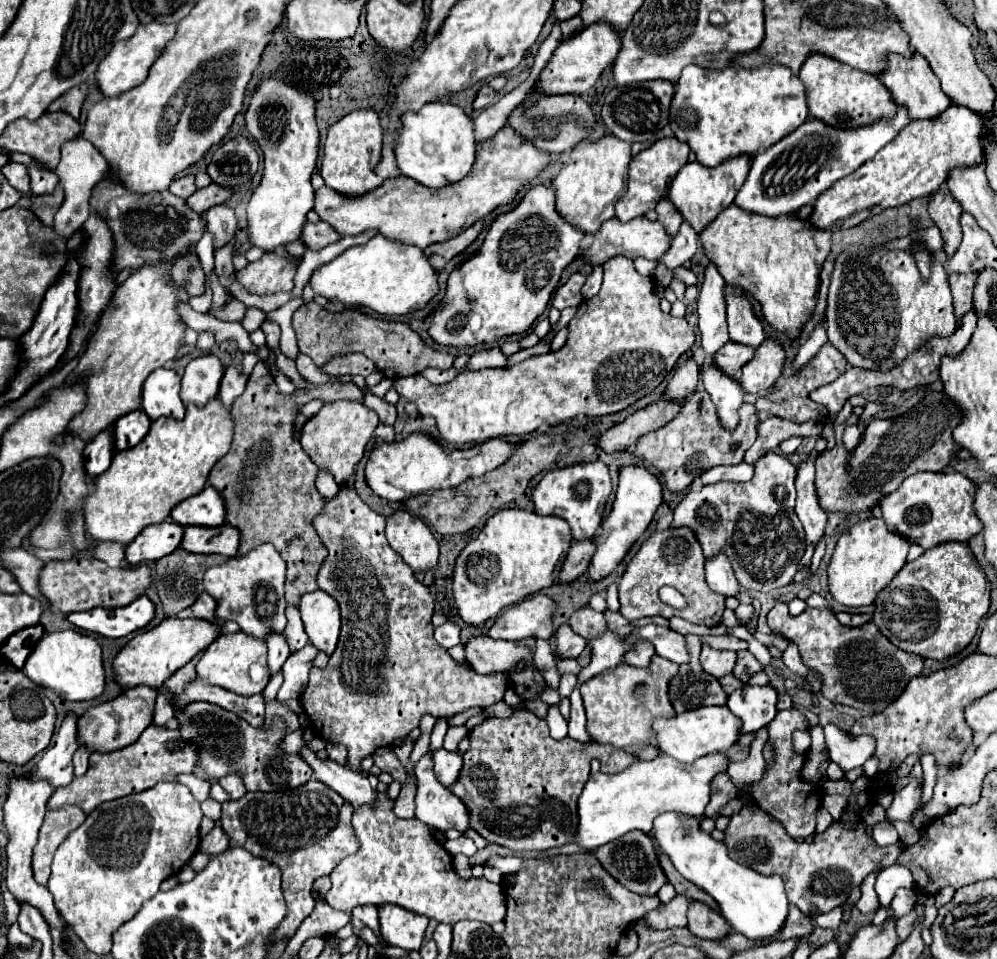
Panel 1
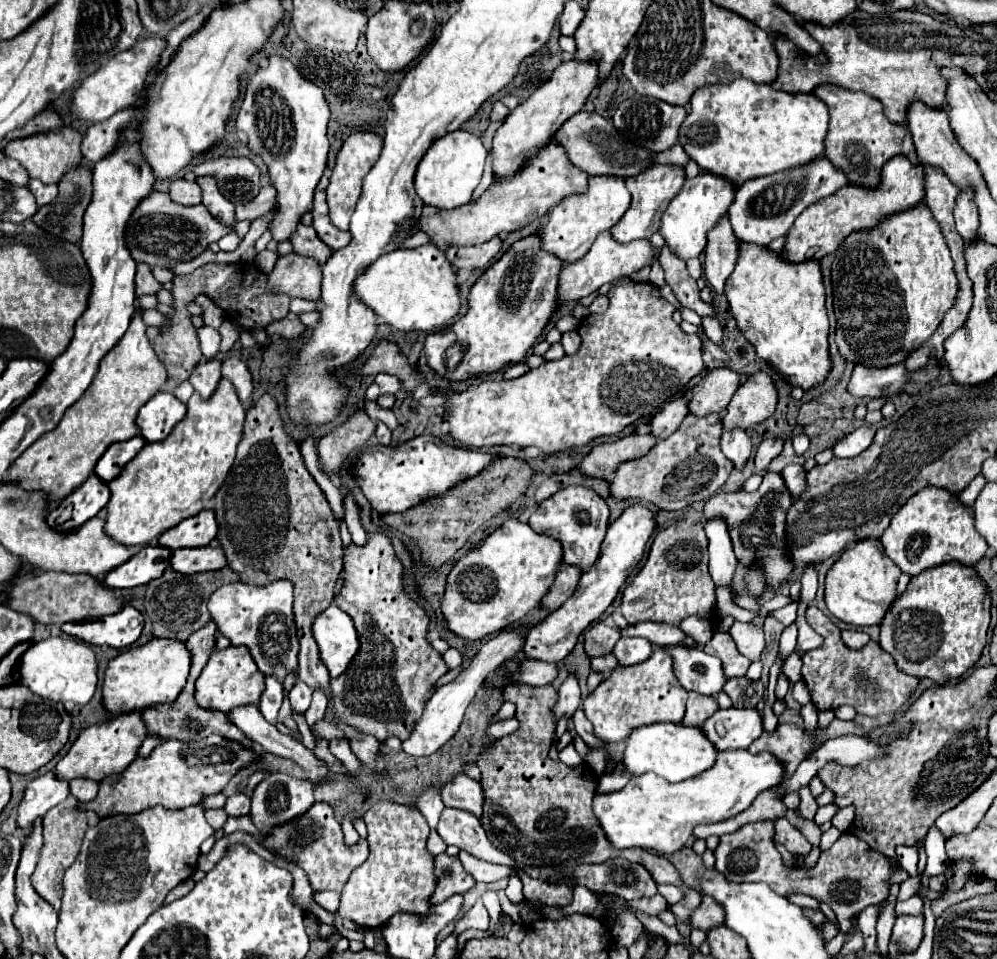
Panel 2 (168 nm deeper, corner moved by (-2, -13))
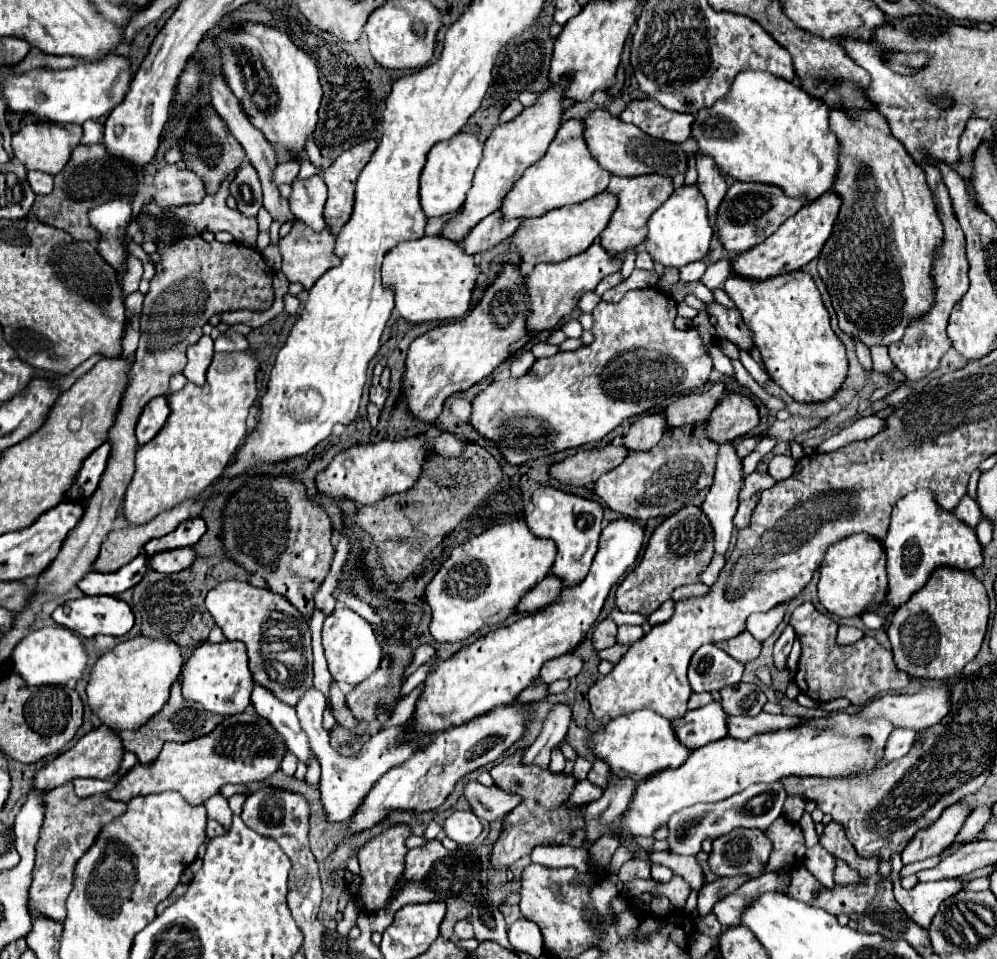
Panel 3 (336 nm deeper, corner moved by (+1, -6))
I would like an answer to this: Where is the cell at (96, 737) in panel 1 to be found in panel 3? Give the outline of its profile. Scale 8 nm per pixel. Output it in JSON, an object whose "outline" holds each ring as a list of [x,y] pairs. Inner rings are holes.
{"outline":[[[101,725],[97,729],[91,729],[87,735],[83,735],[71,749],[67,749],[65,753],[57,755],[51,763],[47,763],[43,769],[37,771],[37,775],[33,777],[33,789],[39,793],[47,793],[63,783],[69,783],[77,777],[89,777],[89,779],[107,779],[111,777],[117,769],[119,763],[123,759],[123,747],[119,743],[119,737],[113,729]]]}

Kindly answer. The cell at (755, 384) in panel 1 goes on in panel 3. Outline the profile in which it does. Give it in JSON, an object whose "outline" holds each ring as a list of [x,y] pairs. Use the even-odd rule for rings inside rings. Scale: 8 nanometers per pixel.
{"outline":[[[725,395],[707,419],[707,435],[715,443],[735,441],[759,425],[759,411],[751,397]]]}

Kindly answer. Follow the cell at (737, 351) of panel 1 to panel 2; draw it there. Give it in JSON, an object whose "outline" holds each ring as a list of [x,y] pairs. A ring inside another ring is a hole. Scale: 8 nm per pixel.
{"outline":[[[712,368],[694,388],[690,398],[690,412],[696,416],[706,416],[712,412],[722,412],[734,392],[740,386],[740,376],[728,368]]]}

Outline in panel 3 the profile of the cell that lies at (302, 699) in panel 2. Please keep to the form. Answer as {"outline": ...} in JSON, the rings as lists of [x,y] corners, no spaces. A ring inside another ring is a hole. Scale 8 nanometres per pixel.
{"outline":[[[309,689],[301,701],[297,703],[297,715],[301,721],[301,727],[307,731],[311,747],[321,763],[321,783],[319,783],[319,793],[321,793],[321,805],[323,805],[323,813],[327,823],[339,823],[339,821],[347,821],[357,805],[363,801],[363,797],[369,793],[369,789],[377,783],[377,779],[387,773],[391,767],[401,765],[405,759],[409,759],[417,749],[425,747],[427,743],[433,741],[433,733],[413,739],[409,741],[405,737],[405,727],[391,727],[391,729],[383,729],[379,733],[375,733],[357,755],[353,757],[345,757],[339,755],[331,745],[329,745],[329,733],[323,729],[323,711],[325,711],[325,697],[321,691],[317,689]]]}

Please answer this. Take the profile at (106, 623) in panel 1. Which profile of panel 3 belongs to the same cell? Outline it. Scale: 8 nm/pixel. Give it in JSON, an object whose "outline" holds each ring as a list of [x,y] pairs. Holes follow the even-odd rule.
{"outline":[[[77,597],[77,599],[69,599],[61,605],[57,605],[57,609],[51,613],[53,621],[57,625],[63,625],[83,637],[95,637],[99,633],[103,635],[115,635],[121,637],[125,635],[131,627],[133,627],[133,613],[129,609],[129,605],[117,597]]]}

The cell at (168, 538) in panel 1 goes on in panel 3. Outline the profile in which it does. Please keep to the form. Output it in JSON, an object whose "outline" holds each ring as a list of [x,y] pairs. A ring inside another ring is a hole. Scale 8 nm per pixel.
{"outline":[[[139,555],[131,563],[127,563],[127,567],[121,567],[115,573],[91,571],[77,583],[77,587],[85,595],[119,595],[135,587],[145,573],[147,573],[147,557]]]}

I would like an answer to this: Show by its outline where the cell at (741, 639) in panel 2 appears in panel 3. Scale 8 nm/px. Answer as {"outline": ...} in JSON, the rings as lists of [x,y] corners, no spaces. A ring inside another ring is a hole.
{"outline":[[[779,605],[767,613],[755,613],[747,619],[747,631],[759,639],[759,641],[765,641],[775,629],[777,625],[783,621],[783,615],[785,615],[785,609],[787,605]]]}

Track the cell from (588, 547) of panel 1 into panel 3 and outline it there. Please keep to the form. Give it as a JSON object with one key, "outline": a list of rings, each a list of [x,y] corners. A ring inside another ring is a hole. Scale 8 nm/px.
{"outline":[[[547,575],[535,589],[531,589],[521,601],[517,611],[519,613],[535,613],[543,607],[547,607],[549,603],[553,603],[553,599],[561,593],[563,585],[555,575]]]}

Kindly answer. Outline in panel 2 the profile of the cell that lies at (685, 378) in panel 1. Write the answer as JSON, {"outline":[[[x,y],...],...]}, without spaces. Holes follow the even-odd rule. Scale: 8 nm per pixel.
{"outline":[[[678,398],[678,400],[672,400],[670,404],[664,404],[662,410],[650,422],[652,434],[658,436],[660,440],[668,438],[672,432],[678,430],[686,414],[688,414],[688,398]]]}

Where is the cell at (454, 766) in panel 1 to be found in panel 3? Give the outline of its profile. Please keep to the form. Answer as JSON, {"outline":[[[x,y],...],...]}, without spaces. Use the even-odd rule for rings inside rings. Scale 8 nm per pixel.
{"outline":[[[467,783],[465,799],[471,803],[473,813],[481,819],[493,821],[501,815],[507,815],[521,803],[521,795],[503,791],[499,787],[485,787],[481,783]]]}

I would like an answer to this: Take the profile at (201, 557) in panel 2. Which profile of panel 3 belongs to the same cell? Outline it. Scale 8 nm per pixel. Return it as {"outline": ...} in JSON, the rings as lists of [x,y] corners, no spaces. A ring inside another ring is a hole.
{"outline":[[[185,547],[185,549],[155,553],[149,559],[149,569],[159,573],[179,573],[185,567],[189,567],[193,561],[195,561],[195,551],[191,547]]]}

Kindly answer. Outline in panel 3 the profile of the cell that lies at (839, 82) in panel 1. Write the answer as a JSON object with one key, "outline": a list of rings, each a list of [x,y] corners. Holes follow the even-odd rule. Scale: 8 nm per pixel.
{"outline":[[[831,111],[831,131],[839,135],[839,177],[833,191],[841,197],[841,209],[833,225],[833,233],[819,253],[817,271],[827,285],[841,331],[853,339],[871,345],[891,345],[903,337],[911,319],[927,313],[933,303],[931,263],[933,251],[943,241],[943,227],[935,213],[931,189],[927,187],[923,169],[907,153],[903,143],[891,135],[887,119],[879,111],[863,111],[859,119],[847,117],[845,111]]]}

